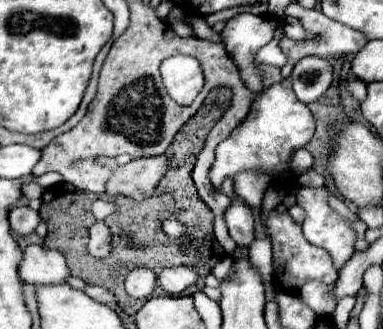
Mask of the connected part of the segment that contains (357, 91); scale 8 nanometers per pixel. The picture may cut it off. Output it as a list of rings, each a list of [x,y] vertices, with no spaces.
[[[351,78],[351,80],[345,80],[345,84],[347,84],[347,92],[349,92],[353,98],[357,98],[357,100],[365,100],[367,92],[365,92],[365,84],[363,84],[361,80]]]

